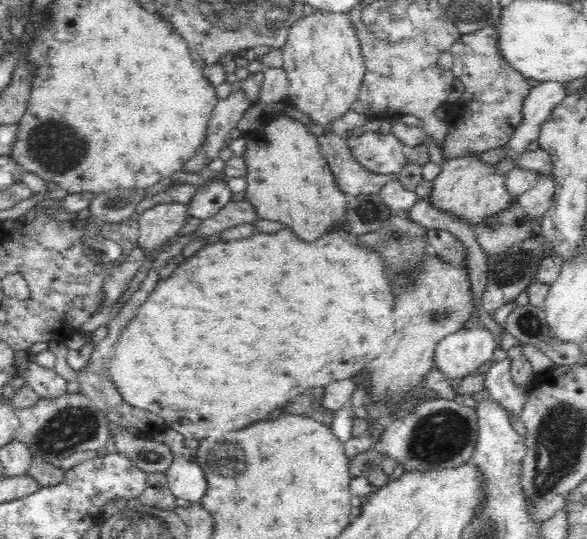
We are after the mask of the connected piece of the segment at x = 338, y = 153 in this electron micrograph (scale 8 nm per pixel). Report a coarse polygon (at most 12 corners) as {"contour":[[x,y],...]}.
{"contour":[[345,136],[317,139],[346,196],[379,194],[399,173],[362,166]]}

